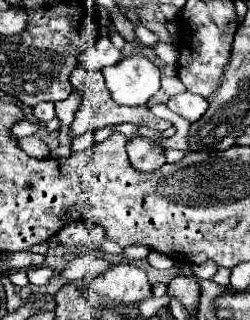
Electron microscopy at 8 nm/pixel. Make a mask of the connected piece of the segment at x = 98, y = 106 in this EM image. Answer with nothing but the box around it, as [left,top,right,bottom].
[70,72,172,138]

